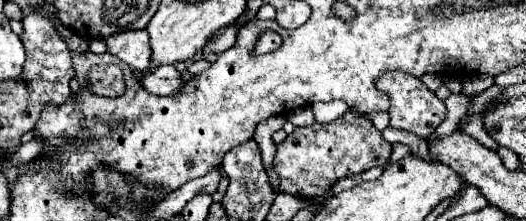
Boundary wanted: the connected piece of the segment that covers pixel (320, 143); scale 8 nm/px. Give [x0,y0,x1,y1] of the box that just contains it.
[273,112,391,198]

